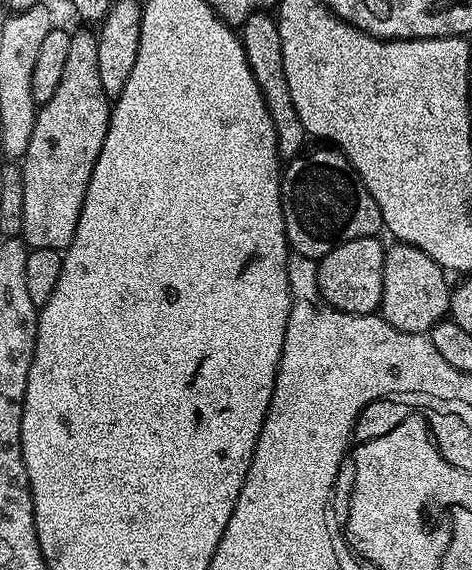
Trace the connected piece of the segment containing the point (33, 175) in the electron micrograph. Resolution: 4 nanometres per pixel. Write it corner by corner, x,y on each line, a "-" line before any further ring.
76,30
72,34
57,93
35,112
33,133
21,160
25,189
21,238
28,248
63,251
73,241
73,233
77,233
85,189
89,189
89,177
93,177
93,165
97,165
101,145
105,145
107,123
111,119
111,107
105,89
101,89
97,70
98,44
92,32
90,35

